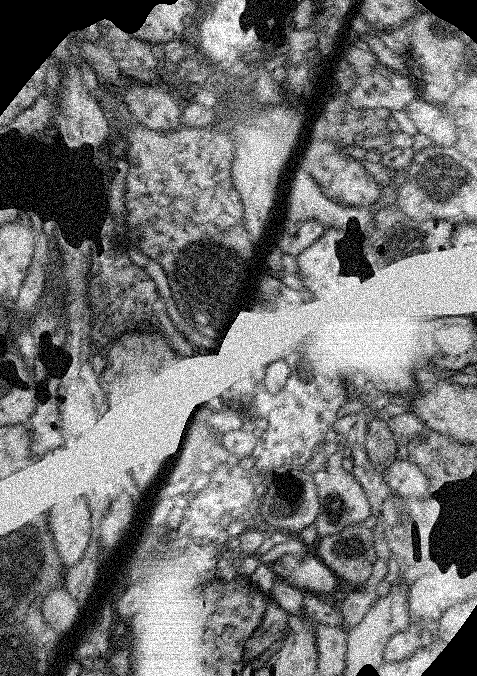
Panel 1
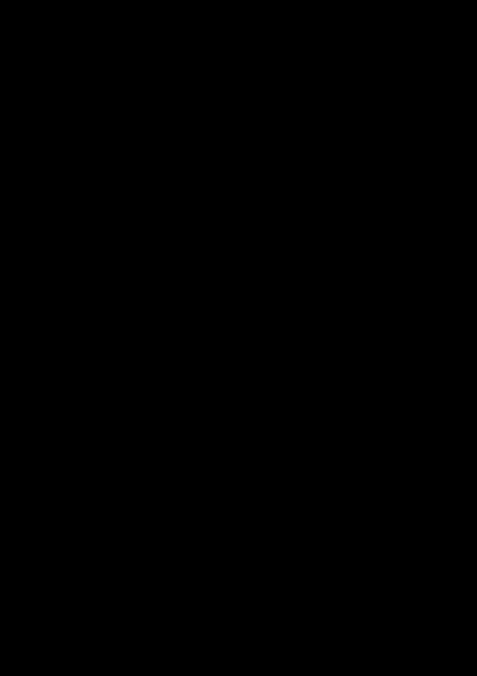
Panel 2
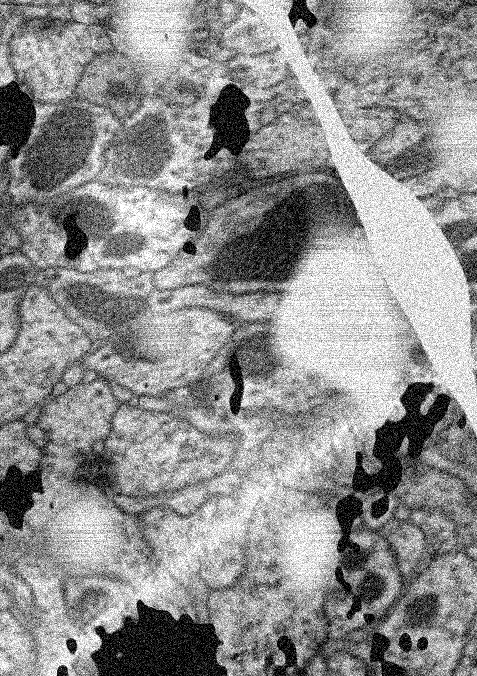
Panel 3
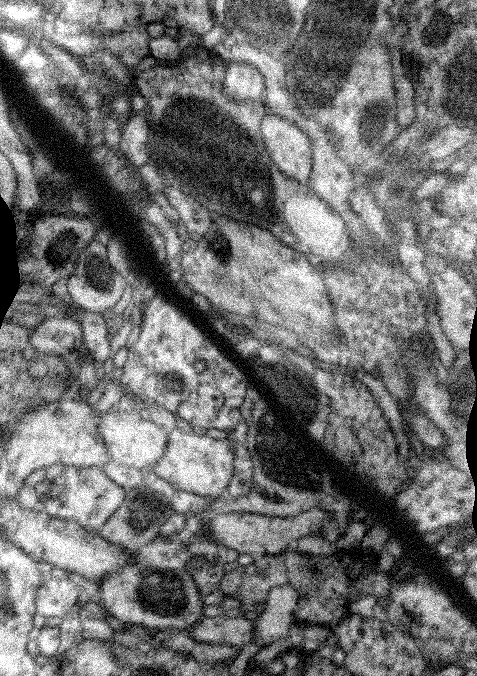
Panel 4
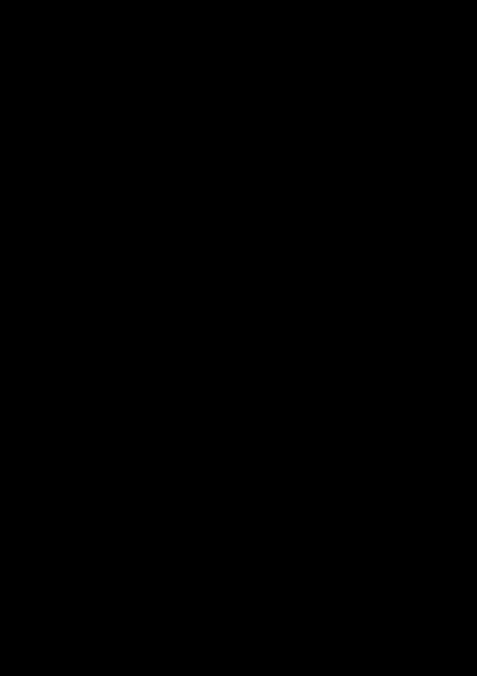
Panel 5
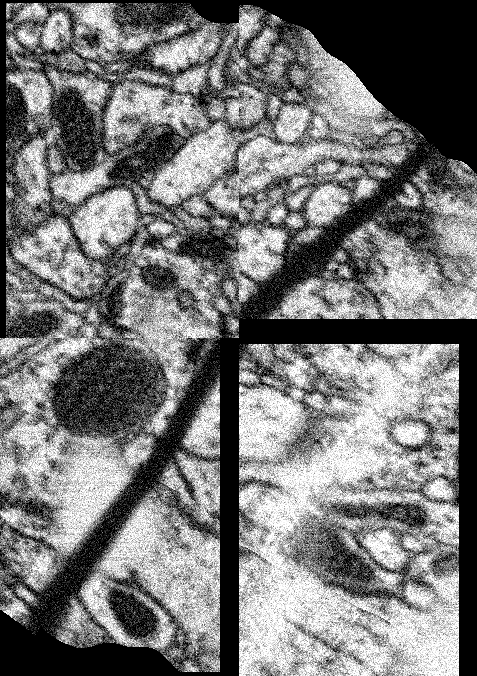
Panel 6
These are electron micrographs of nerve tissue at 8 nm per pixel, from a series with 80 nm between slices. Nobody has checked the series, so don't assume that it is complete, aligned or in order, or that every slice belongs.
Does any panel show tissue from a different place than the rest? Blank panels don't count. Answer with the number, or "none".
3

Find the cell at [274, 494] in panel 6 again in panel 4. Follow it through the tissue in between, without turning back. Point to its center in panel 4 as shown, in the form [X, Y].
[289, 147]

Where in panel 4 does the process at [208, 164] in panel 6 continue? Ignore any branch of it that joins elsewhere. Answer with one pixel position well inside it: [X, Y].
[130, 440]

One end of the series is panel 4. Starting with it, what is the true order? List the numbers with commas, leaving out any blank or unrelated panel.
4, 1, 6

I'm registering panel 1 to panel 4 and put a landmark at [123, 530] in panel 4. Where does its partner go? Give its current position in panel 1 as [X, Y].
[425, 239]

